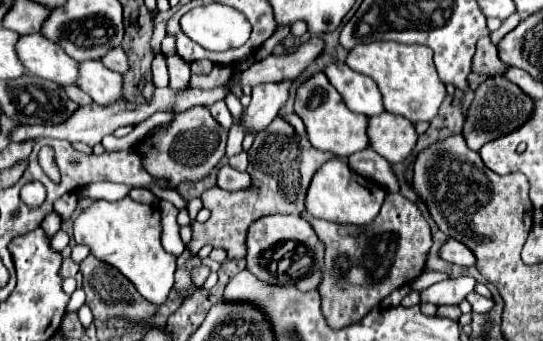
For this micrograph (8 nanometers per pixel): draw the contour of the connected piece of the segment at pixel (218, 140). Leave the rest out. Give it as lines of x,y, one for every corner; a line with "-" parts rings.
198,105
178,113
178,117
168,123
166,131
140,141
138,151
142,151
142,163
146,165
148,173
154,173
154,177
170,177
174,185
180,185
182,181
198,181
206,177
220,163
226,149
226,135
228,131
214,121
210,109

